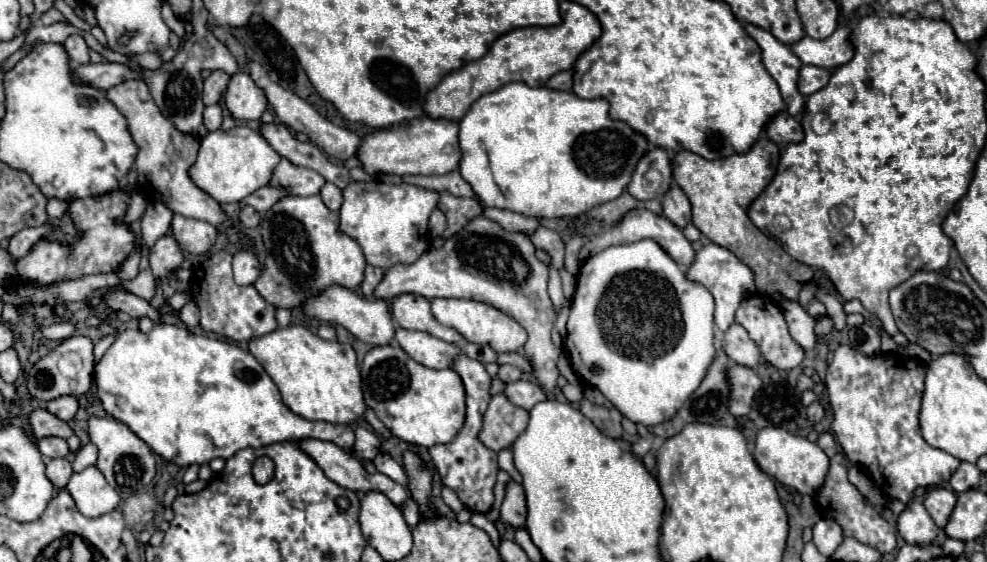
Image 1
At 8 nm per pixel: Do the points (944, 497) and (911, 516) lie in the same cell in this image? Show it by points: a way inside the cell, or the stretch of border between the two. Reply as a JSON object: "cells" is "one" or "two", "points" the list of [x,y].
{"cells":"two","points":[[922,498],[923,504],[925,505],[927,512],[929,512],[931,518],[933,519],[933,522],[935,522],[935,524],[940,529]]}

